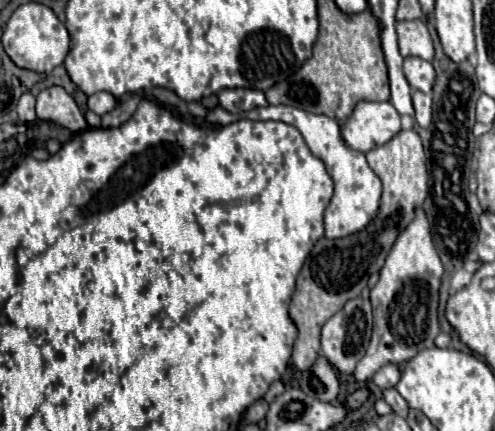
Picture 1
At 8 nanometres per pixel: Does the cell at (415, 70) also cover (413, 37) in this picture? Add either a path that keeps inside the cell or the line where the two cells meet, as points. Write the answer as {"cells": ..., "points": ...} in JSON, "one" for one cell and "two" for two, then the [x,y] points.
{"cells":"two","points":[[404,58],[413,56],[424,60],[433,61]]}

